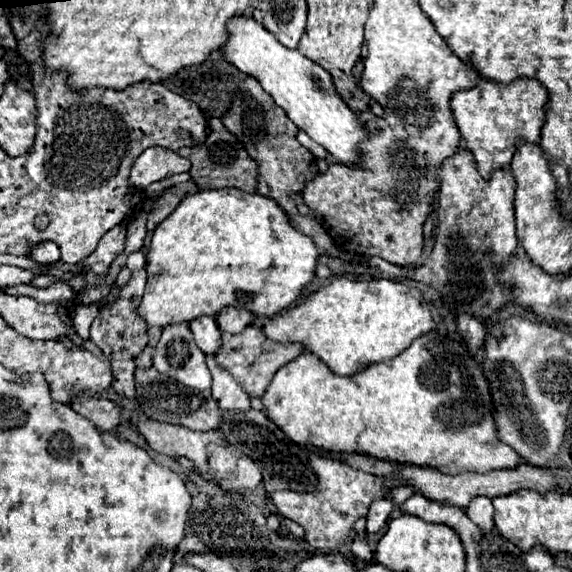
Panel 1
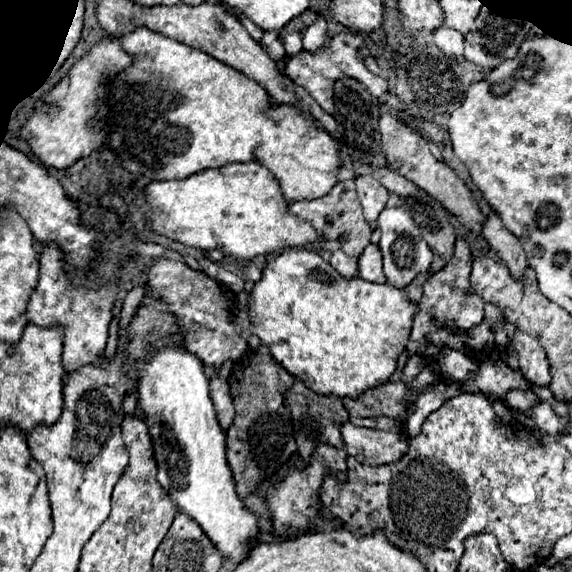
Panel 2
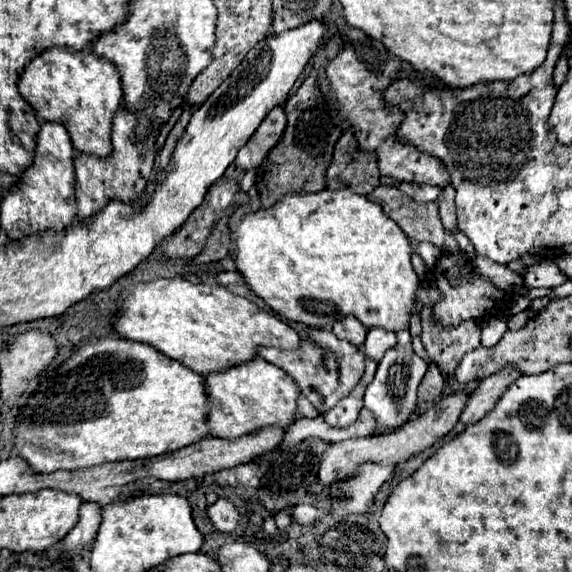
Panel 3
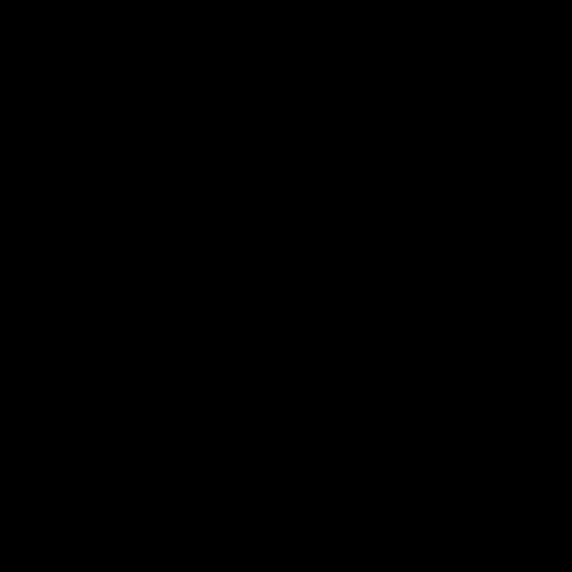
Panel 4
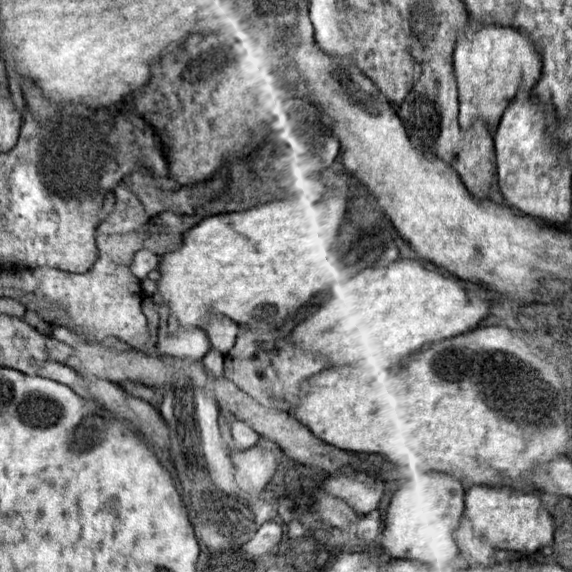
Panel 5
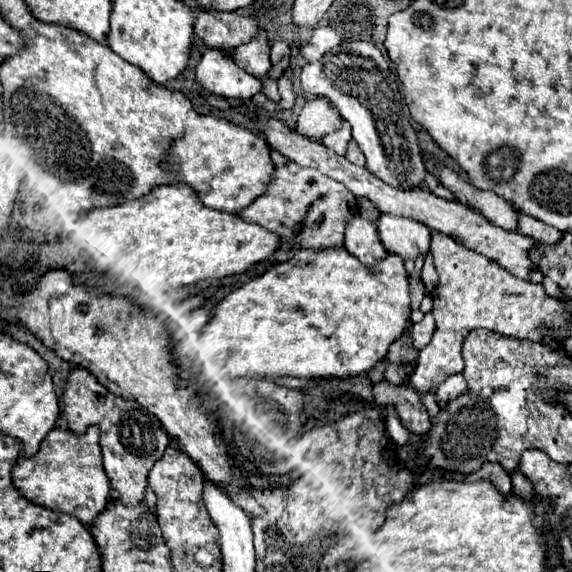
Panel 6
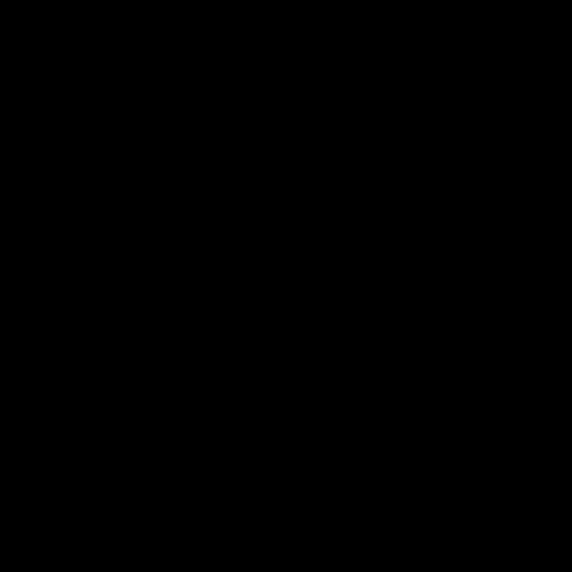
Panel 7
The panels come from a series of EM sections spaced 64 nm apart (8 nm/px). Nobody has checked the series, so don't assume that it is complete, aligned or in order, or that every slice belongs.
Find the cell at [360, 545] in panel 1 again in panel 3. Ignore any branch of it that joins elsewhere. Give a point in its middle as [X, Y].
[223, 517]

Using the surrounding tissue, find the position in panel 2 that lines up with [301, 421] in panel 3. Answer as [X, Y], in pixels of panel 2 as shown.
[338, 162]

